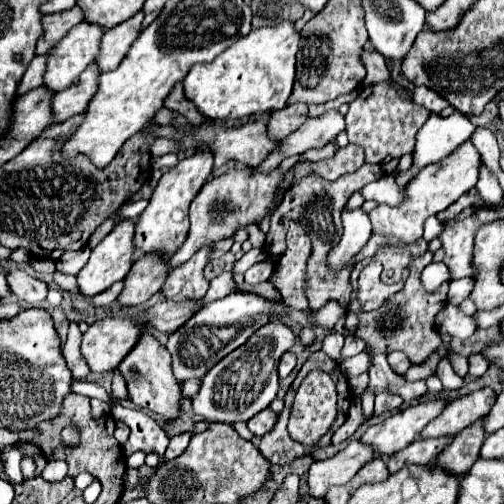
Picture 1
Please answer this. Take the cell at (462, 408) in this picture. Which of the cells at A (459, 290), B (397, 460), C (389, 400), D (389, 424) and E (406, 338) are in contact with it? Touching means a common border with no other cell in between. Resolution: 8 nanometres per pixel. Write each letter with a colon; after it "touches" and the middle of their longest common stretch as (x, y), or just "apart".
A: apart
B: touches (435, 438)
C: apart
D: touches (431, 420)
E: apart

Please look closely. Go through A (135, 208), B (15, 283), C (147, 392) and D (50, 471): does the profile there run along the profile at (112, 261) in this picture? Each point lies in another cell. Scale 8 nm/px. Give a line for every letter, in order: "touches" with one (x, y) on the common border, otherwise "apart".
A: touches (128, 219)
B: apart
C: apart
D: apart

